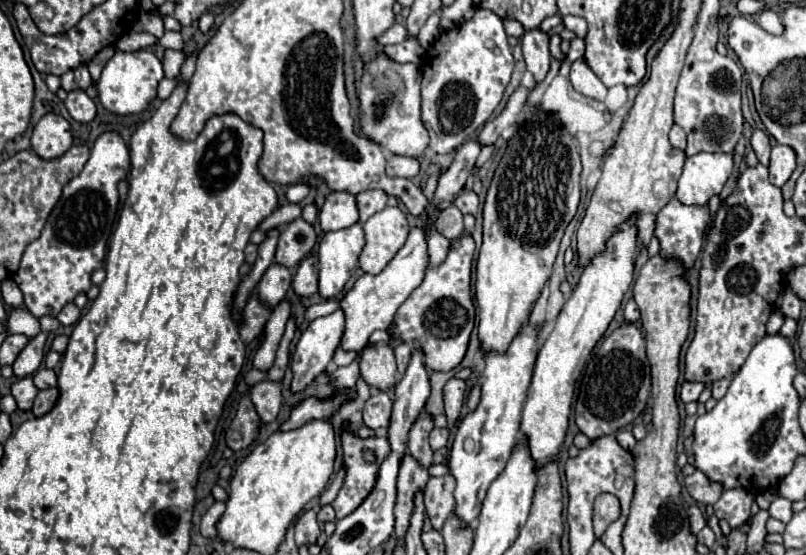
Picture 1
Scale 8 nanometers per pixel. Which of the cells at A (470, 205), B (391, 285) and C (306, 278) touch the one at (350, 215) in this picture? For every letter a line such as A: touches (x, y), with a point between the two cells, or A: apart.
A: apart
B: apart
C: apart

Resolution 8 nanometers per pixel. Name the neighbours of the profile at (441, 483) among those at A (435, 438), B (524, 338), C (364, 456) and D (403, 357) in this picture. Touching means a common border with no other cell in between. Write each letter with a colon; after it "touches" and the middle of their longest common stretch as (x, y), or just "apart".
A: apart
B: touches (453, 491)
C: apart
D: apart

